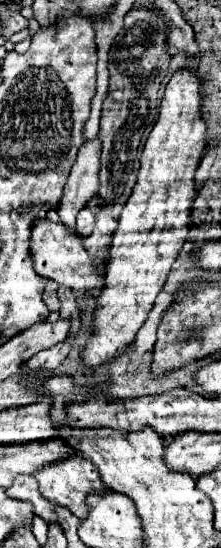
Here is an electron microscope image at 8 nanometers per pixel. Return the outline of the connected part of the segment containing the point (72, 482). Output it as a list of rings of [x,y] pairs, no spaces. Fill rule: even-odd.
[[[75,454],[71,458],[65,458],[65,460],[59,460],[57,464],[49,464],[41,470],[37,470],[33,474],[39,482],[39,490],[41,494],[57,504],[57,506],[63,506],[63,508],[69,508],[79,520],[85,520],[87,514],[89,514],[89,508],[87,508],[87,496],[89,494],[103,494],[107,490],[107,486],[101,482],[99,478],[99,472],[97,472],[97,466],[89,460],[85,460],[81,454]]]

